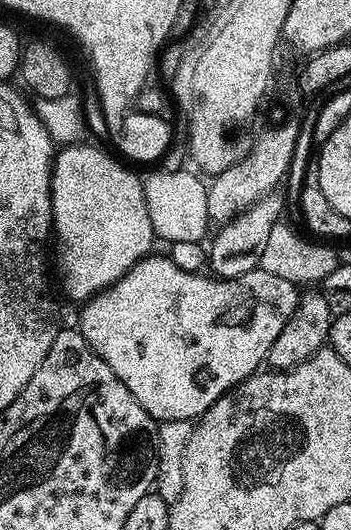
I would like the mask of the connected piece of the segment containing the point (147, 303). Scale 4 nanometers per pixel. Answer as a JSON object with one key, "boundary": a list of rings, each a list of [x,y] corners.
{"boundary":[[[157,256],[144,257],[111,287],[107,287],[103,292],[95,294],[84,302],[80,306],[81,322],[79,322],[79,328],[83,339],[87,339],[91,348],[105,360],[107,367],[111,367],[111,371],[115,371],[115,375],[119,375],[123,387],[127,387],[127,391],[131,391],[131,395],[137,400],[139,407],[143,407],[143,411],[147,411],[147,415],[151,415],[154,421],[158,423],[163,421],[193,421],[207,412],[227,390],[234,389],[240,381],[246,381],[251,374],[258,372],[266,364],[271,351],[271,343],[275,343],[275,339],[279,339],[279,331],[283,329],[287,319],[295,311],[299,300],[299,289],[293,282],[287,279],[279,279],[279,275],[271,275],[271,271],[260,267],[247,271],[247,275],[239,275],[235,279],[218,279],[201,271],[195,273],[183,271],[183,267],[176,265],[172,256]]]}

